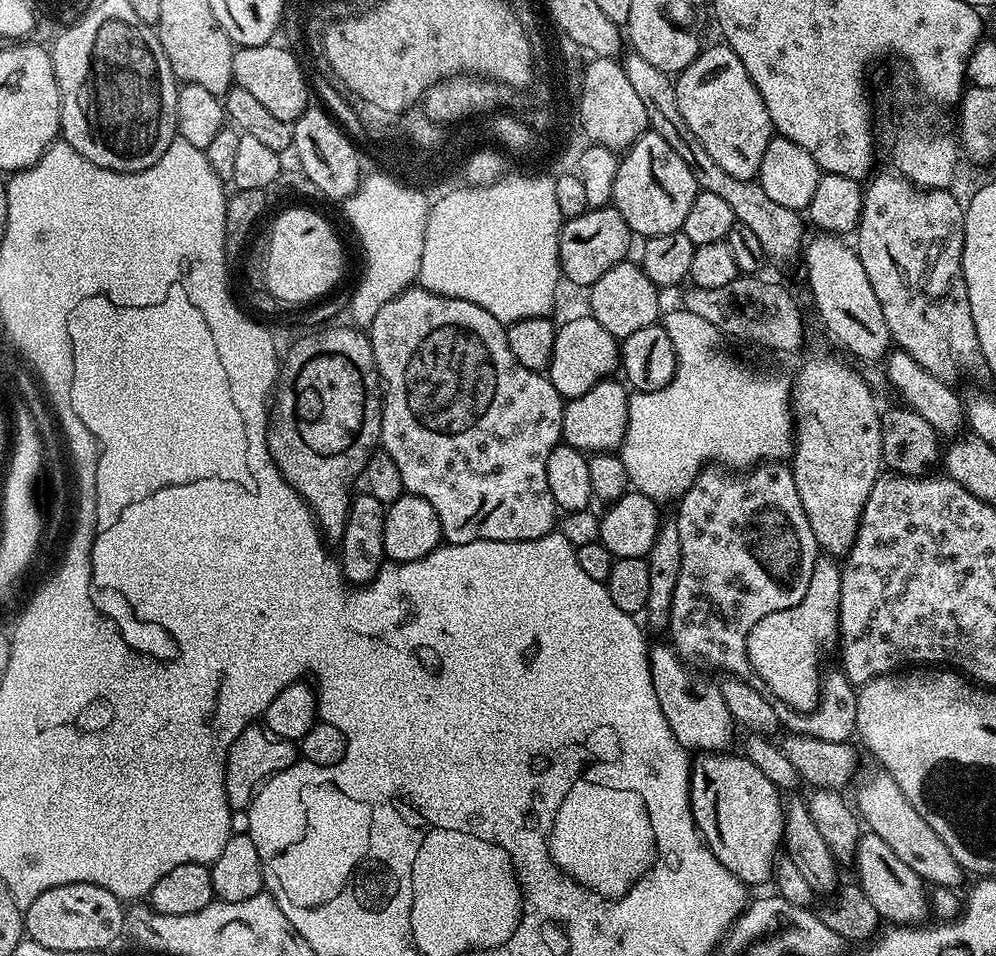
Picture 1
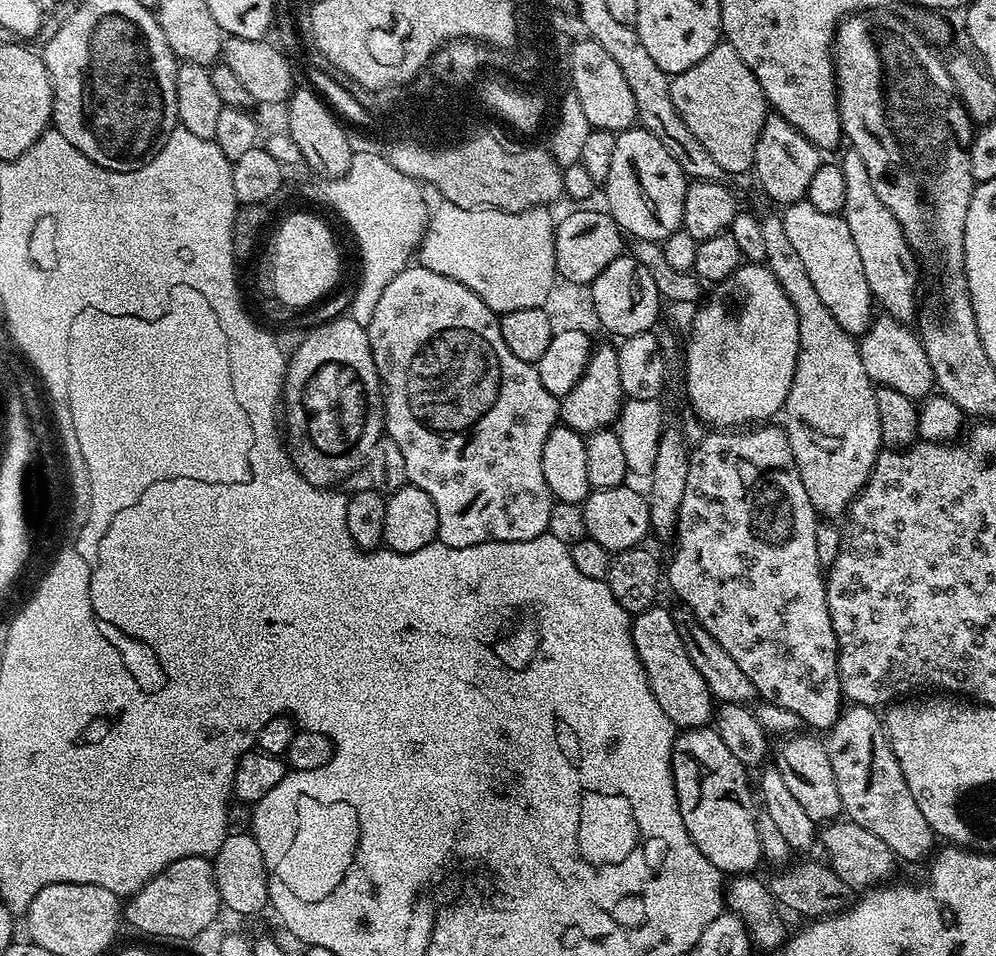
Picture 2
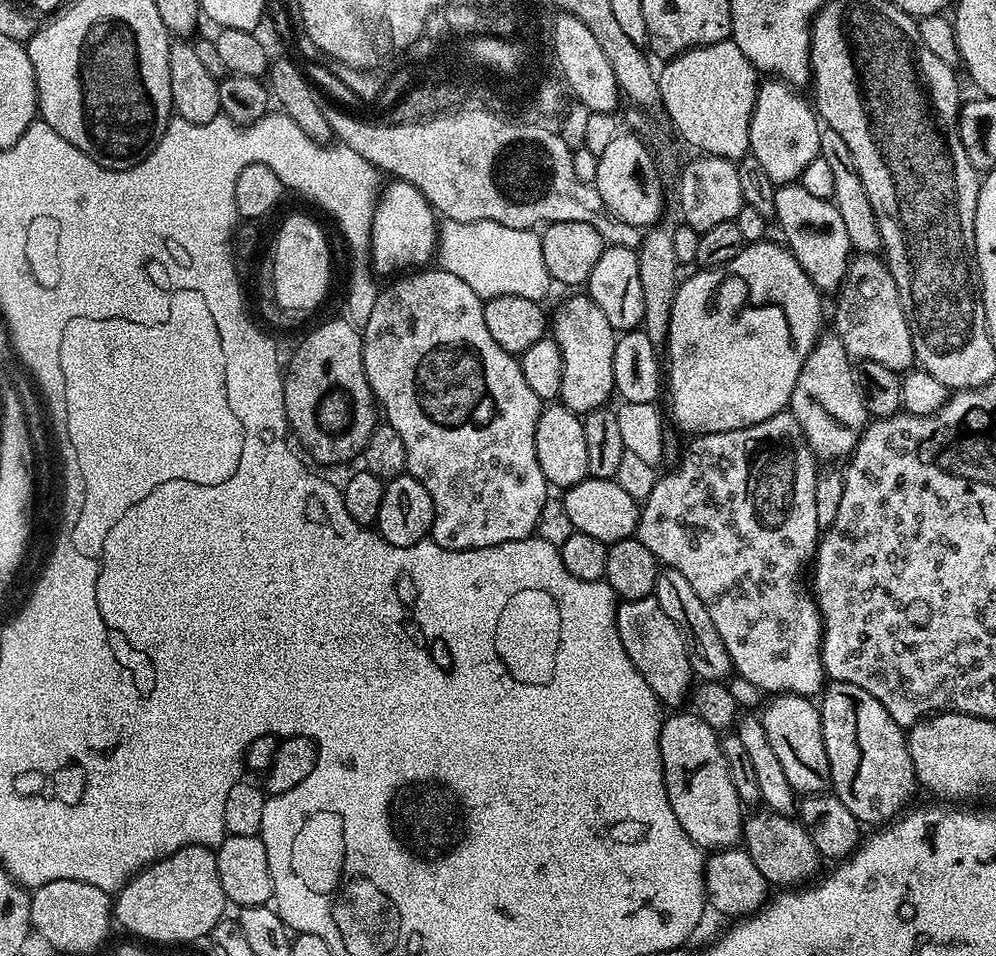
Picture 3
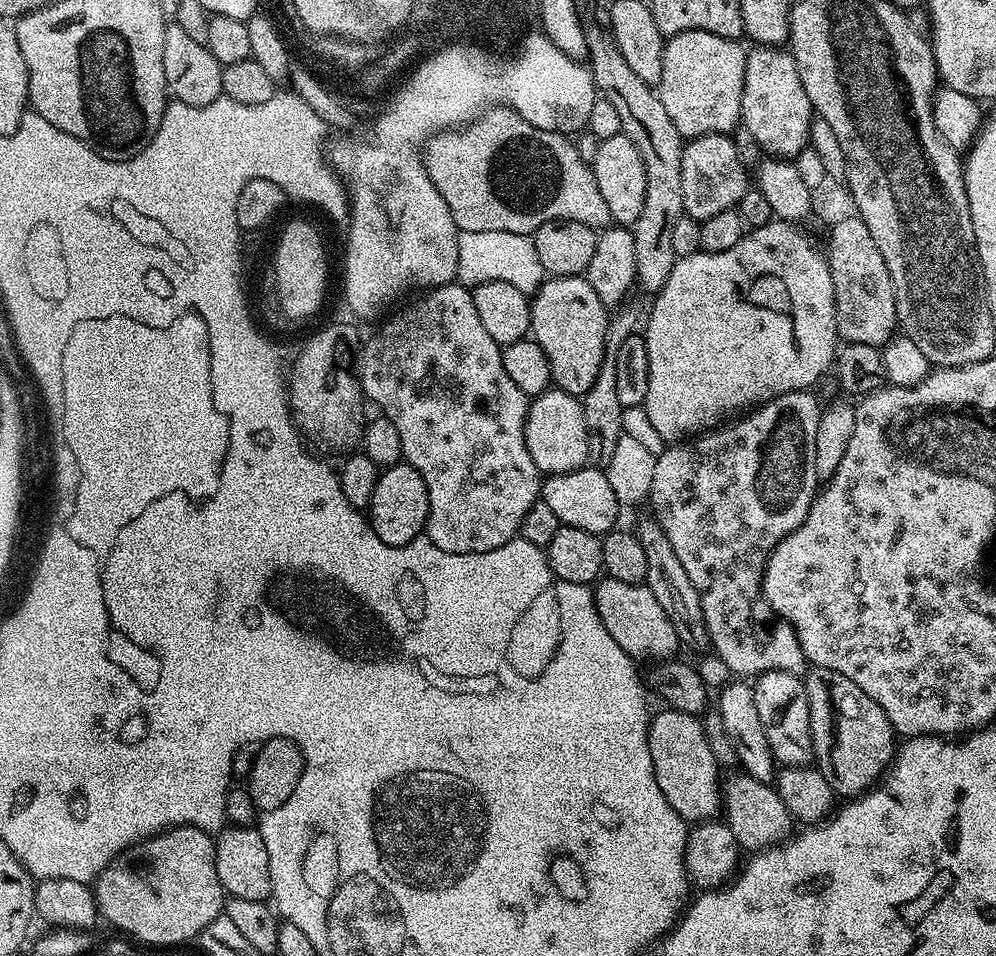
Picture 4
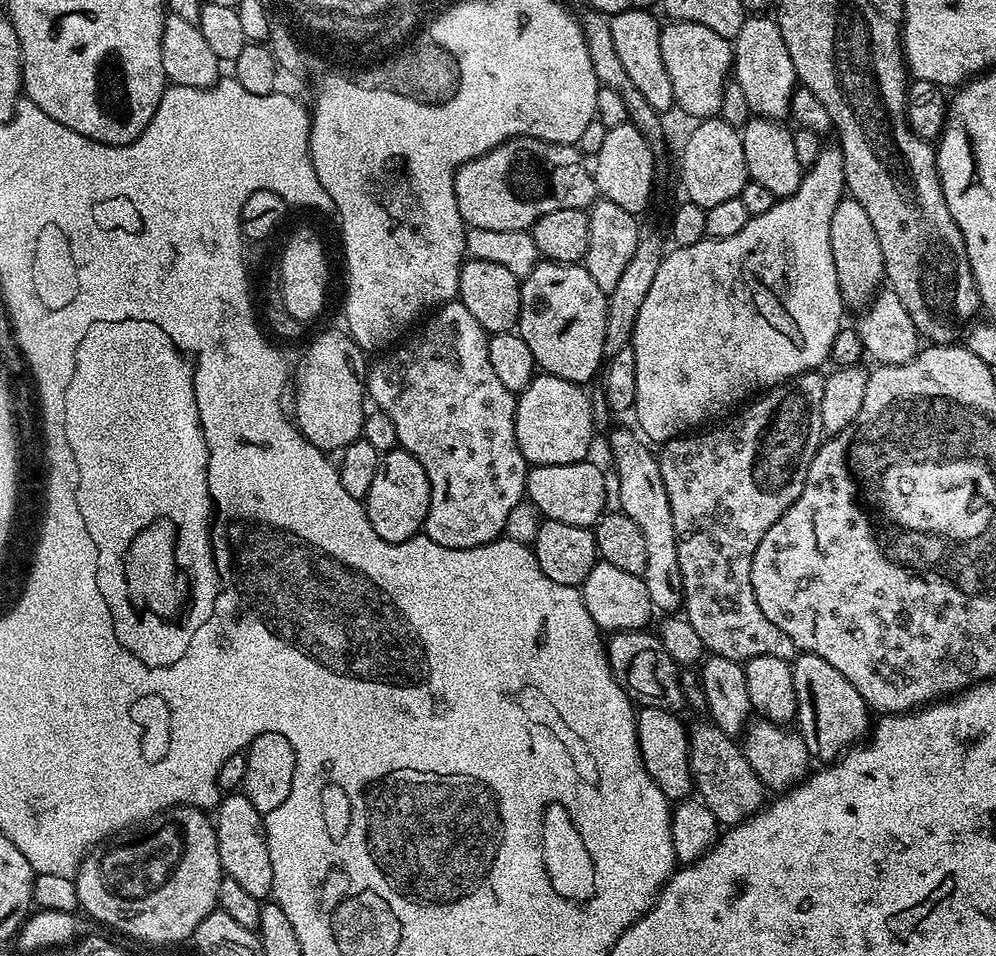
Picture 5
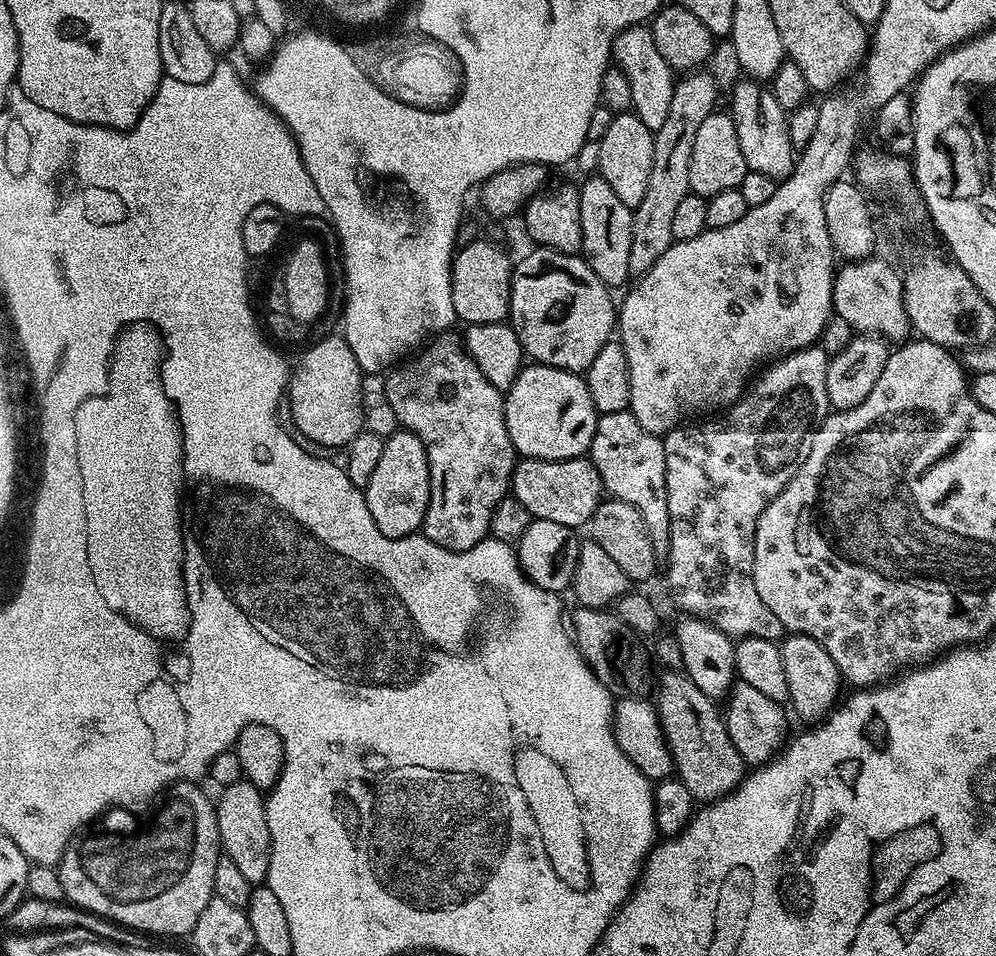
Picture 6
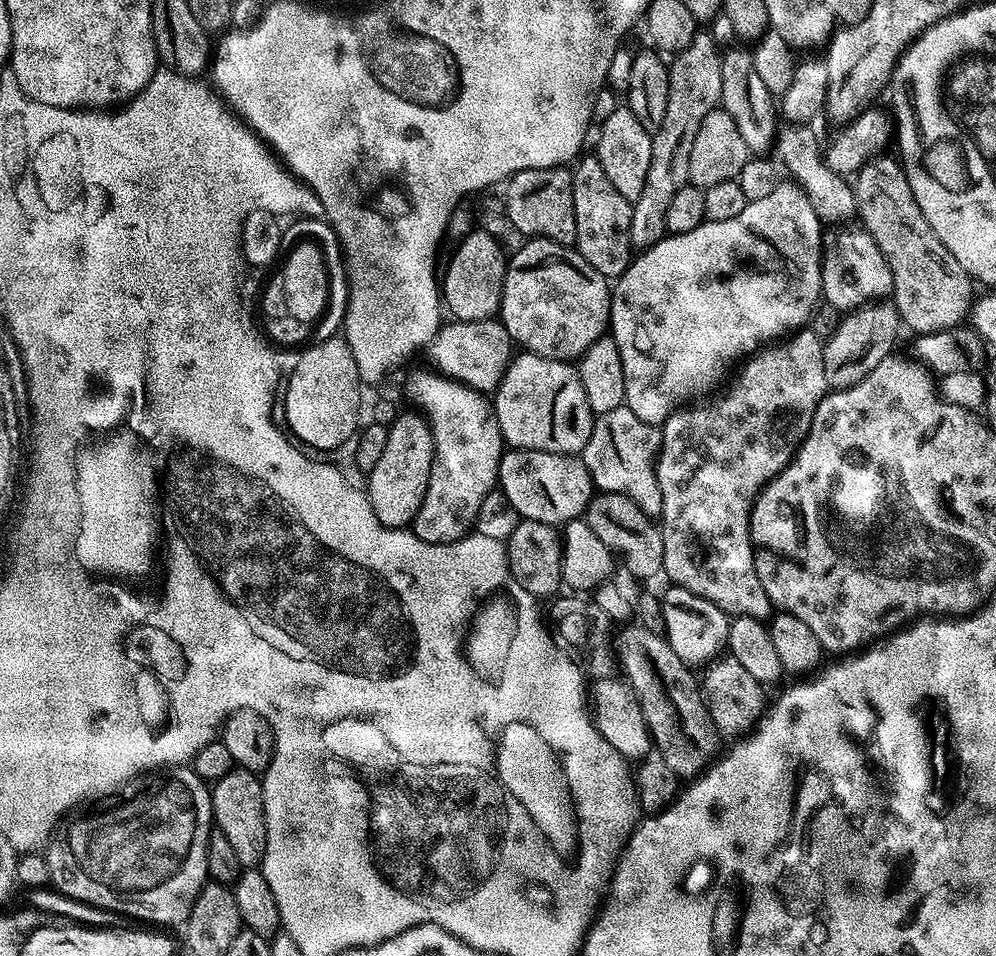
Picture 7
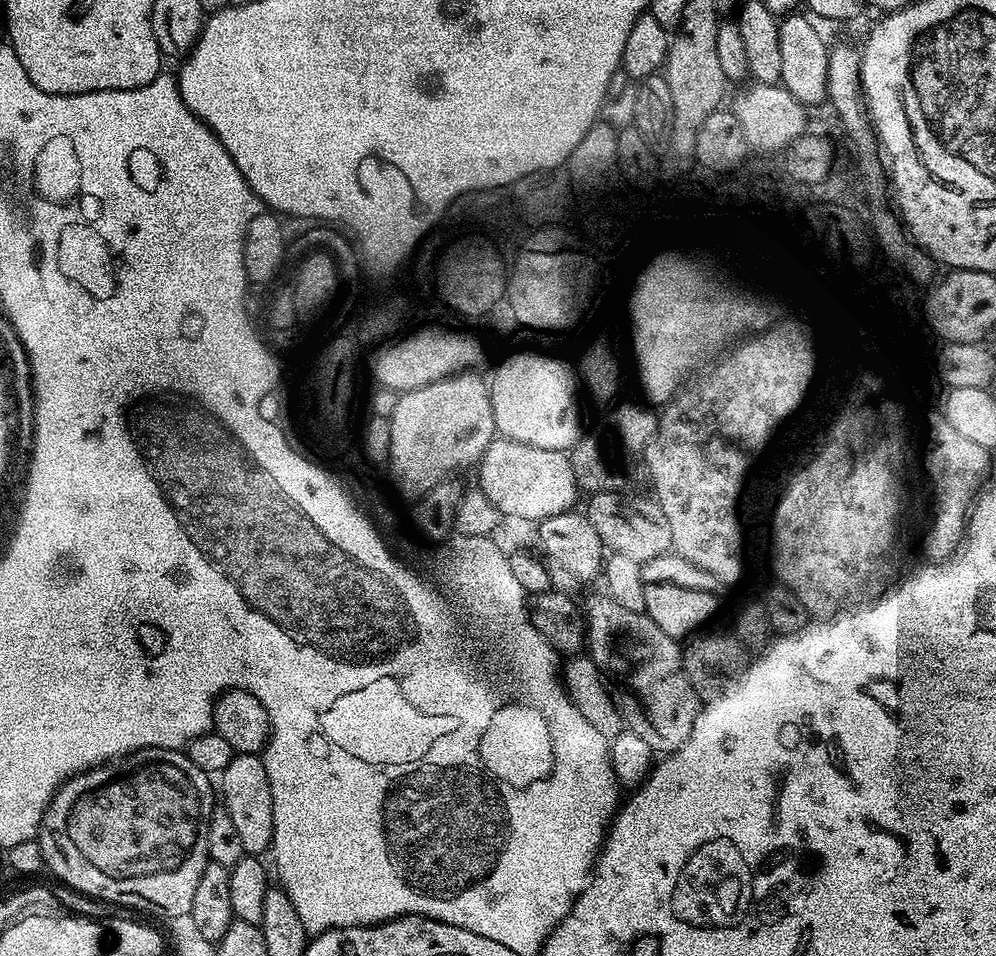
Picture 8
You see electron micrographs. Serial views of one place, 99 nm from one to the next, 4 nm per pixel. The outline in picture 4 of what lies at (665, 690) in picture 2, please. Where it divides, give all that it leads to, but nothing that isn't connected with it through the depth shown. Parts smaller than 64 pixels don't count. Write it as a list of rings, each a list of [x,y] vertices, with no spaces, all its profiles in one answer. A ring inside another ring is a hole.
[[[604,578],[595,585],[594,595],[602,626],[606,626],[610,638],[614,638],[614,642],[618,642],[618,646],[622,646],[622,650],[626,650],[633,661],[663,662],[673,659],[679,653],[676,651],[681,651],[682,645],[674,630],[674,622],[666,618],[666,610],[662,610],[658,598],[654,598],[647,584],[631,584]]]

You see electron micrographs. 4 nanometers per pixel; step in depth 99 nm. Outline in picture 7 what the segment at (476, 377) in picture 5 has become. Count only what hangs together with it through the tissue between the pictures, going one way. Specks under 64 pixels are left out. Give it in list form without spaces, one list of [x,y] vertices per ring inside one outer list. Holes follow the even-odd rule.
[[[412,372],[404,384],[409,398],[424,406],[423,411],[431,423],[432,436],[436,442],[436,458],[432,462],[430,482],[426,486],[426,498],[422,498],[422,506],[411,522],[410,531],[427,544],[449,544],[473,531],[478,506],[482,506],[482,498],[486,498],[486,494],[490,494],[497,487],[500,460],[504,457],[506,445],[496,421],[493,405],[485,393],[476,392],[457,380],[429,373]]]

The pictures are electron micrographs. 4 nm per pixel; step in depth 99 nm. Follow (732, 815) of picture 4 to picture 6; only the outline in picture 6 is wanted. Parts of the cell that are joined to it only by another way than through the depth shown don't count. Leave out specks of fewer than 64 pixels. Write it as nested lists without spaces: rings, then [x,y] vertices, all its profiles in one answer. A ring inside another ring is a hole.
[[[664,670],[661,673],[660,681],[654,684],[654,703],[664,740],[672,755],[675,779],[690,790],[693,801],[720,800],[744,781],[746,765],[742,754],[738,754],[738,750],[734,750],[734,742],[730,742],[717,701],[702,694],[702,690],[698,690],[683,671]]]

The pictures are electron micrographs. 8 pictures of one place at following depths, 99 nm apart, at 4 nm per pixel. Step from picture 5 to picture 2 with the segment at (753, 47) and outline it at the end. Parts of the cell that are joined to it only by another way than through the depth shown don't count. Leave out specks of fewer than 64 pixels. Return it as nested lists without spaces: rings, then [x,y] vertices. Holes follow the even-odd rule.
[[[770,114],[764,119],[762,134],[758,138],[758,146],[754,150],[752,168],[756,172],[756,180],[760,188],[779,206],[796,204],[805,199],[810,186],[810,178],[814,178],[814,170],[822,163],[821,149],[816,148],[786,118]]]

